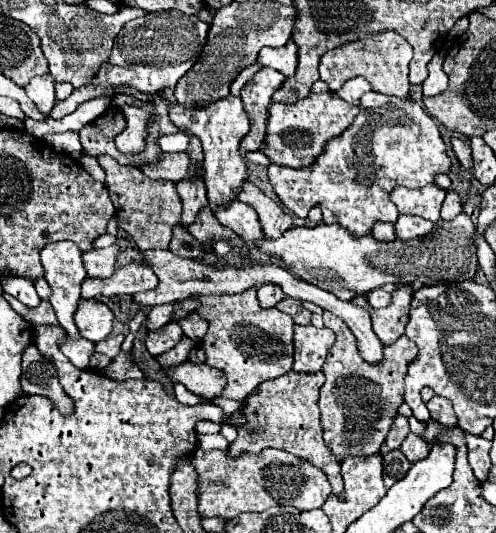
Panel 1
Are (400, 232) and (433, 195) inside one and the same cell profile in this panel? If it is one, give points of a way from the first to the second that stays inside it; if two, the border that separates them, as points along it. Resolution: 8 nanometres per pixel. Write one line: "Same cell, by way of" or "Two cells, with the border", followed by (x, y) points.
Two cells, with the border (398, 215), (406, 214), (420, 216), (421, 218), (428, 220), (429, 222), (435, 223)

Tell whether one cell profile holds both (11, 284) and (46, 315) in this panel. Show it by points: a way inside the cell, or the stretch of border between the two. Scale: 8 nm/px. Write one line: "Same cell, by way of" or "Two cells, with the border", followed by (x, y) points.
Two cells, with the border (15, 298), (30, 309), (37, 308), (42, 301)

